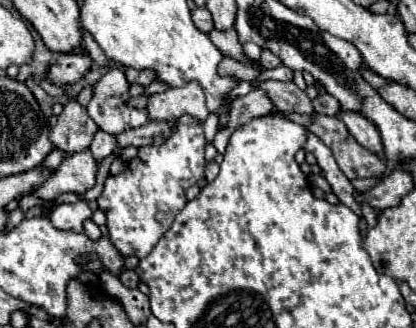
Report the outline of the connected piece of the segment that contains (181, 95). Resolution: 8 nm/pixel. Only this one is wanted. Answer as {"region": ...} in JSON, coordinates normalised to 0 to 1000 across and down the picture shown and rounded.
{"region":[[[459,247],[440,265],[416,265],[392,284],[363,290],[353,345],[358,345],[358,363],[373,363],[373,369],[411,369],[450,345],[488,375],[502,351],[502,332],[493,320],[483,259],[474,247]]]}

